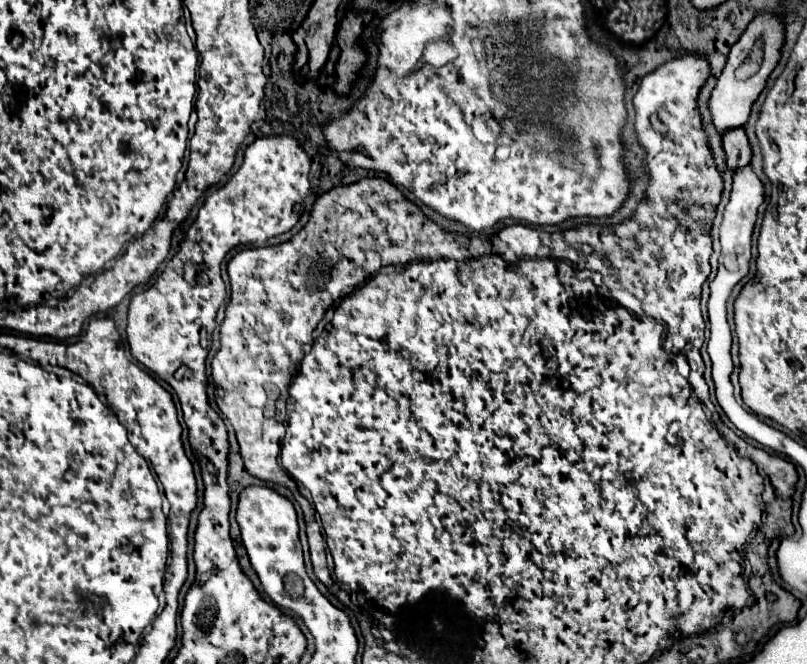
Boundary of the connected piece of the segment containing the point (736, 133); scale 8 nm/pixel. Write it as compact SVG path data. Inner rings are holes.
M734 128L722 136L722 148L726 152L726 166L730 170L744 168L750 164L752 150L748 146L748 138L744 134L744 128Z

